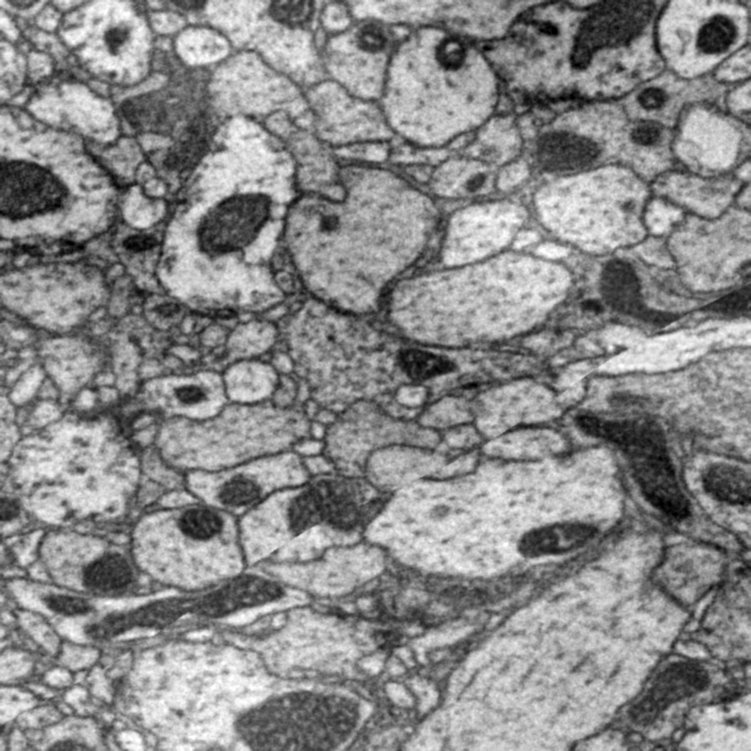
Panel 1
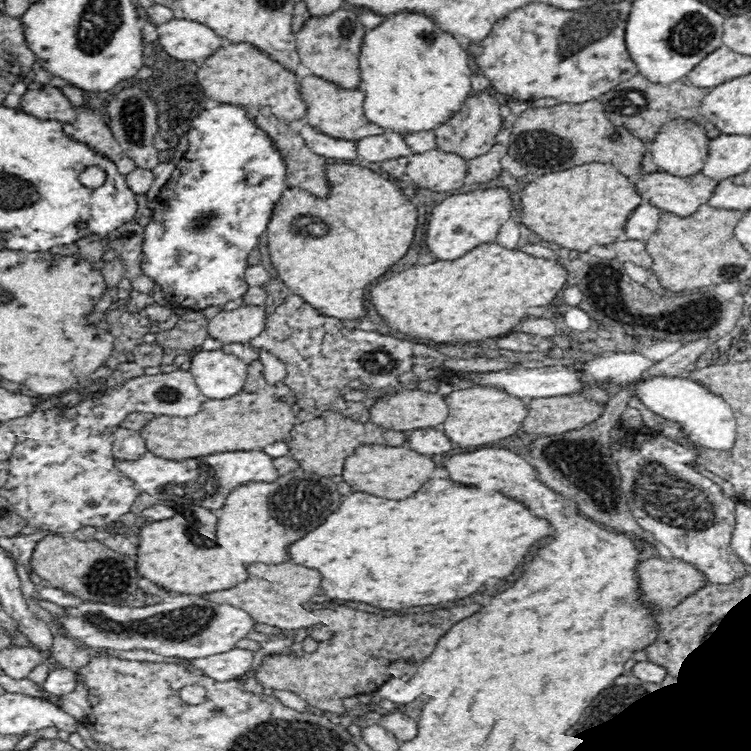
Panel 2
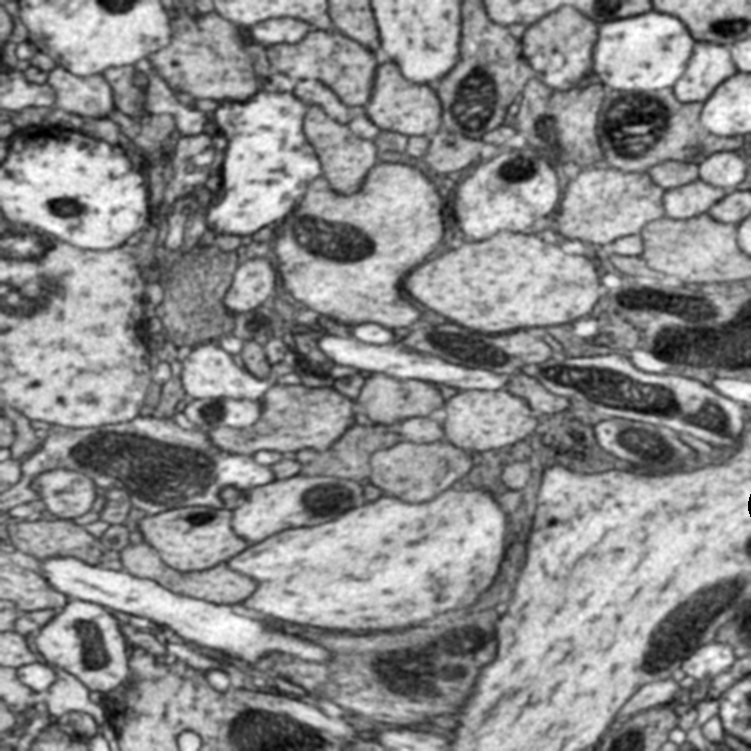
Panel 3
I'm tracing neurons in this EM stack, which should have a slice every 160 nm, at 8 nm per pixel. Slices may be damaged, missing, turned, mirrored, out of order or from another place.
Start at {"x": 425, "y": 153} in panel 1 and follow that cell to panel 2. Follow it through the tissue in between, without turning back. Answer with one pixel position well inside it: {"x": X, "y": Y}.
{"x": 388, "y": 145}

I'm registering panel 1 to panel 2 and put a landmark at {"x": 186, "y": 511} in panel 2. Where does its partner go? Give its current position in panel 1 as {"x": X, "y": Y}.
{"x": 214, "y": 512}

